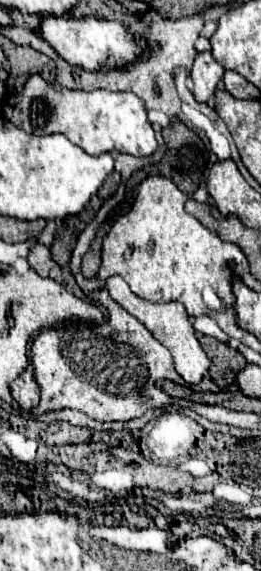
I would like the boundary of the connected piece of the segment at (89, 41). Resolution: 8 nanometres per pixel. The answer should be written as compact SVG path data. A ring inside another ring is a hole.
M42 17L38 25L38 35L70 65L78 65L86 71L110 71L114 67L128 65L142 55L142 47L118 21L74 19L74 17Z

